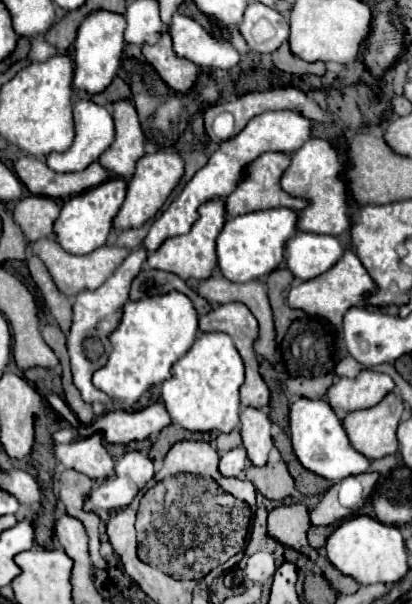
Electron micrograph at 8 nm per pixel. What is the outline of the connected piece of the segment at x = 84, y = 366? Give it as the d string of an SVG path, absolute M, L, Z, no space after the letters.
M137 248L137 250L129 252L129 256L123 260L123 264L117 268L117 272L113 276L109 276L103 282L103 286L99 286L97 290L91 290L91 292L81 292L75 298L73 326L71 326L71 334L67 338L67 350L69 350L69 358L71 358L73 384L79 388L83 400L89 404L91 402L103 402L103 404L113 402L109 396L103 396L103 392L99 392L91 384L91 376L93 376L95 368L101 368L107 362L107 352L111 352L111 344L107 344L107 336L109 336L109 332L113 332L119 326L121 308L129 300L131 280L139 274L145 258L147 258L145 248Z

